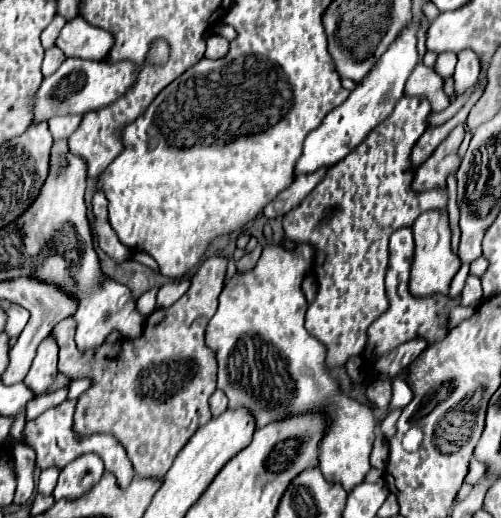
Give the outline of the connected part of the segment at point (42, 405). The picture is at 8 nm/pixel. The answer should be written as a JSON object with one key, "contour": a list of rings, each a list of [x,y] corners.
{"contour":[[[60,387],[60,389],[52,391],[52,393],[44,393],[44,395],[34,397],[34,399],[32,399],[32,401],[28,401],[28,403],[26,403],[26,407],[24,407],[26,421],[36,419],[36,417],[38,417],[38,415],[42,415],[44,411],[48,411],[48,409],[52,409],[52,407],[60,405],[66,397],[68,397],[68,387]]]}

